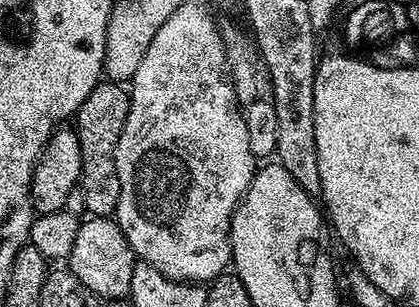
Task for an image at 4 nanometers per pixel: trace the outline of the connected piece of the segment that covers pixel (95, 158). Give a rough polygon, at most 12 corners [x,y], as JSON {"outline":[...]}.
{"outline":[[103,81],[76,116],[82,203],[113,216],[127,88]]}

